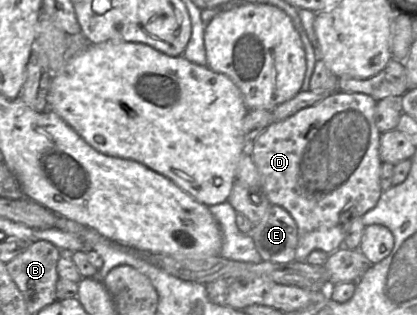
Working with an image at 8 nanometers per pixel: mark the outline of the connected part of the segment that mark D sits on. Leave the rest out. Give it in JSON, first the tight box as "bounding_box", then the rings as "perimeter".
{"bounding_box":[248,91,382,262],"perimeter":[[[336,91],[284,120],[272,122],[248,147],[267,200],[271,205],[288,211],[297,225],[298,243],[294,261],[306,262],[314,250],[331,254],[344,247],[352,221],[377,204],[382,194],[382,160],[379,155],[381,133],[374,122],[376,104],[375,99],[364,93]]]}

